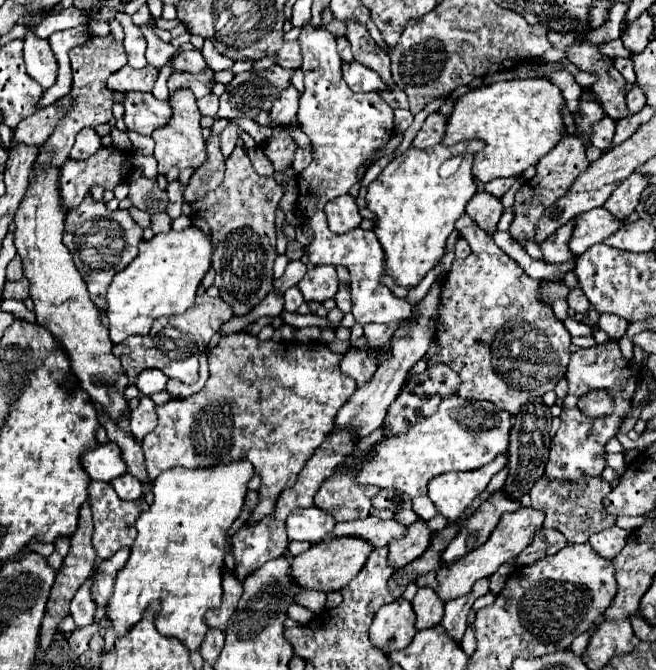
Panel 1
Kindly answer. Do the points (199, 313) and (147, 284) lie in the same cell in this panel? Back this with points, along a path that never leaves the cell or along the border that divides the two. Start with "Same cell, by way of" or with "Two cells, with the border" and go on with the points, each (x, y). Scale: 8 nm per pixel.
Two cells, with the border (113, 345), (118, 345), (129, 337), (145, 336), (150, 331), (152, 324), (162, 316), (184, 314), (186, 310), (194, 306), (197, 296)

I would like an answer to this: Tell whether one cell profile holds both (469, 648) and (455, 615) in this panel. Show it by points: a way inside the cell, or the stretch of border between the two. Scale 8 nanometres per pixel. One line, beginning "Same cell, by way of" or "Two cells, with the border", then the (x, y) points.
Two cells, with the border (460, 644), (466, 632), (467, 626)

